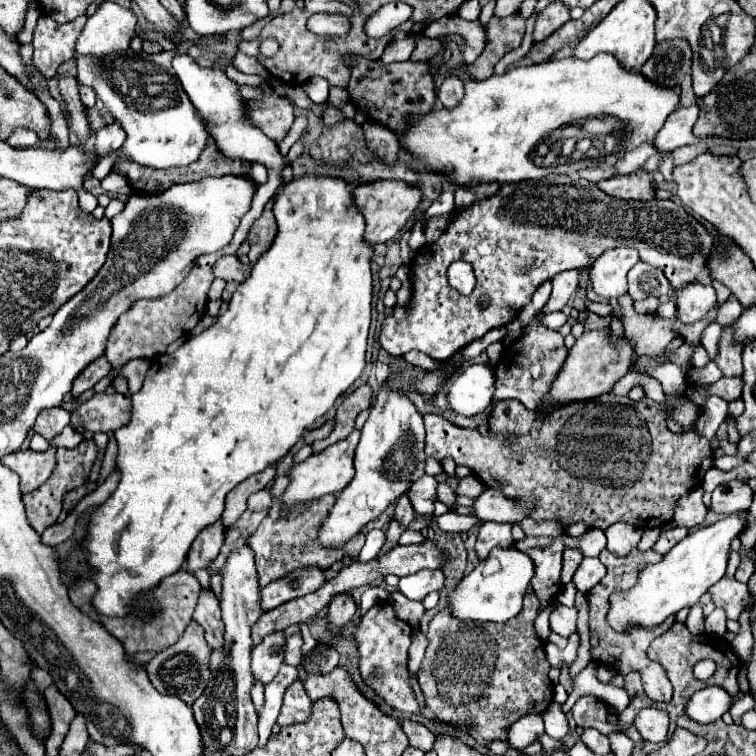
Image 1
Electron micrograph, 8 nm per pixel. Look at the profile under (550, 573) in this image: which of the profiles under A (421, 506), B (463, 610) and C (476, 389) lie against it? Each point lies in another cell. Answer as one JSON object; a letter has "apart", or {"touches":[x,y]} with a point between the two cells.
{"A":"apart","B":{"touches":[529,558]},"C":"apart"}

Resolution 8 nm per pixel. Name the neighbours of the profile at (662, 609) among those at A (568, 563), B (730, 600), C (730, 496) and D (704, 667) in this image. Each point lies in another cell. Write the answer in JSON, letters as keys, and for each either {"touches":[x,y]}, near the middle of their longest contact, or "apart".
{"A":"apart","B":{"touches":[715,582]},"C":{"touches":[737,512]},"D":"apart"}

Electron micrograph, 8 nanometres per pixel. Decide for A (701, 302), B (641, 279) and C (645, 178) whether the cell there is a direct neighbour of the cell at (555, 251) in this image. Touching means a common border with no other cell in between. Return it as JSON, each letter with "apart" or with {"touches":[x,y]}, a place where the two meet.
{"A":{"touches":[686,285]},"B":{"touches":[660,269]},"C":{"touches":[622,198]}}

